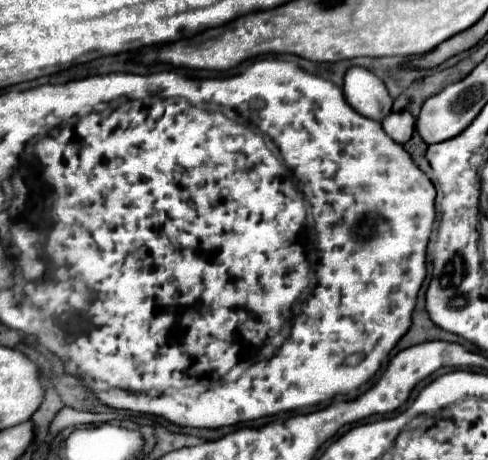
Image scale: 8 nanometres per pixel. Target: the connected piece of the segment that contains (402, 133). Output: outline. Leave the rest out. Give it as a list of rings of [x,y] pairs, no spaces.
[[[391,112],[389,118],[385,118],[381,124],[389,138],[393,138],[397,144],[405,144],[413,134],[415,120],[409,112]]]

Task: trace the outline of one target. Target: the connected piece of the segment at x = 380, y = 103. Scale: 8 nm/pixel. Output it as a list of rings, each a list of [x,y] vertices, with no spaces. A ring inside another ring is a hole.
[[[353,66],[345,74],[345,100],[363,116],[381,122],[391,112],[391,96],[385,84],[369,70]]]

